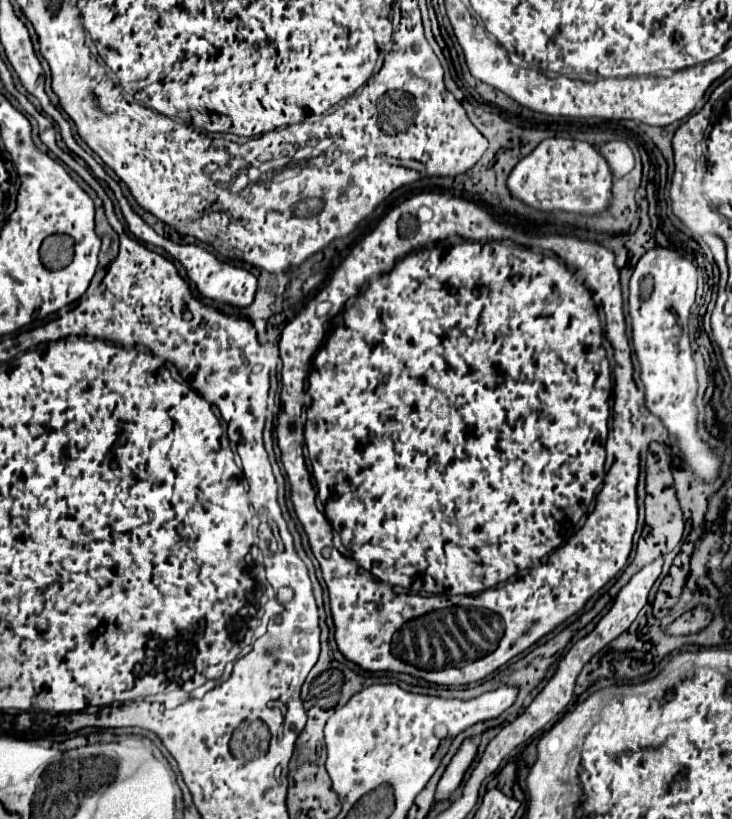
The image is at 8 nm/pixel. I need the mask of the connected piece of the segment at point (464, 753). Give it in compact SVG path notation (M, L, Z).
M469 737L461 743L461 747L457 749L457 753L453 755L453 759L449 761L449 765L445 767L437 789L435 789L435 803L441 801L449 801L453 797L453 793L457 791L457 787L461 785L467 769L471 767L471 763L475 761L477 755L477 747L479 743L475 741L475 737Z

